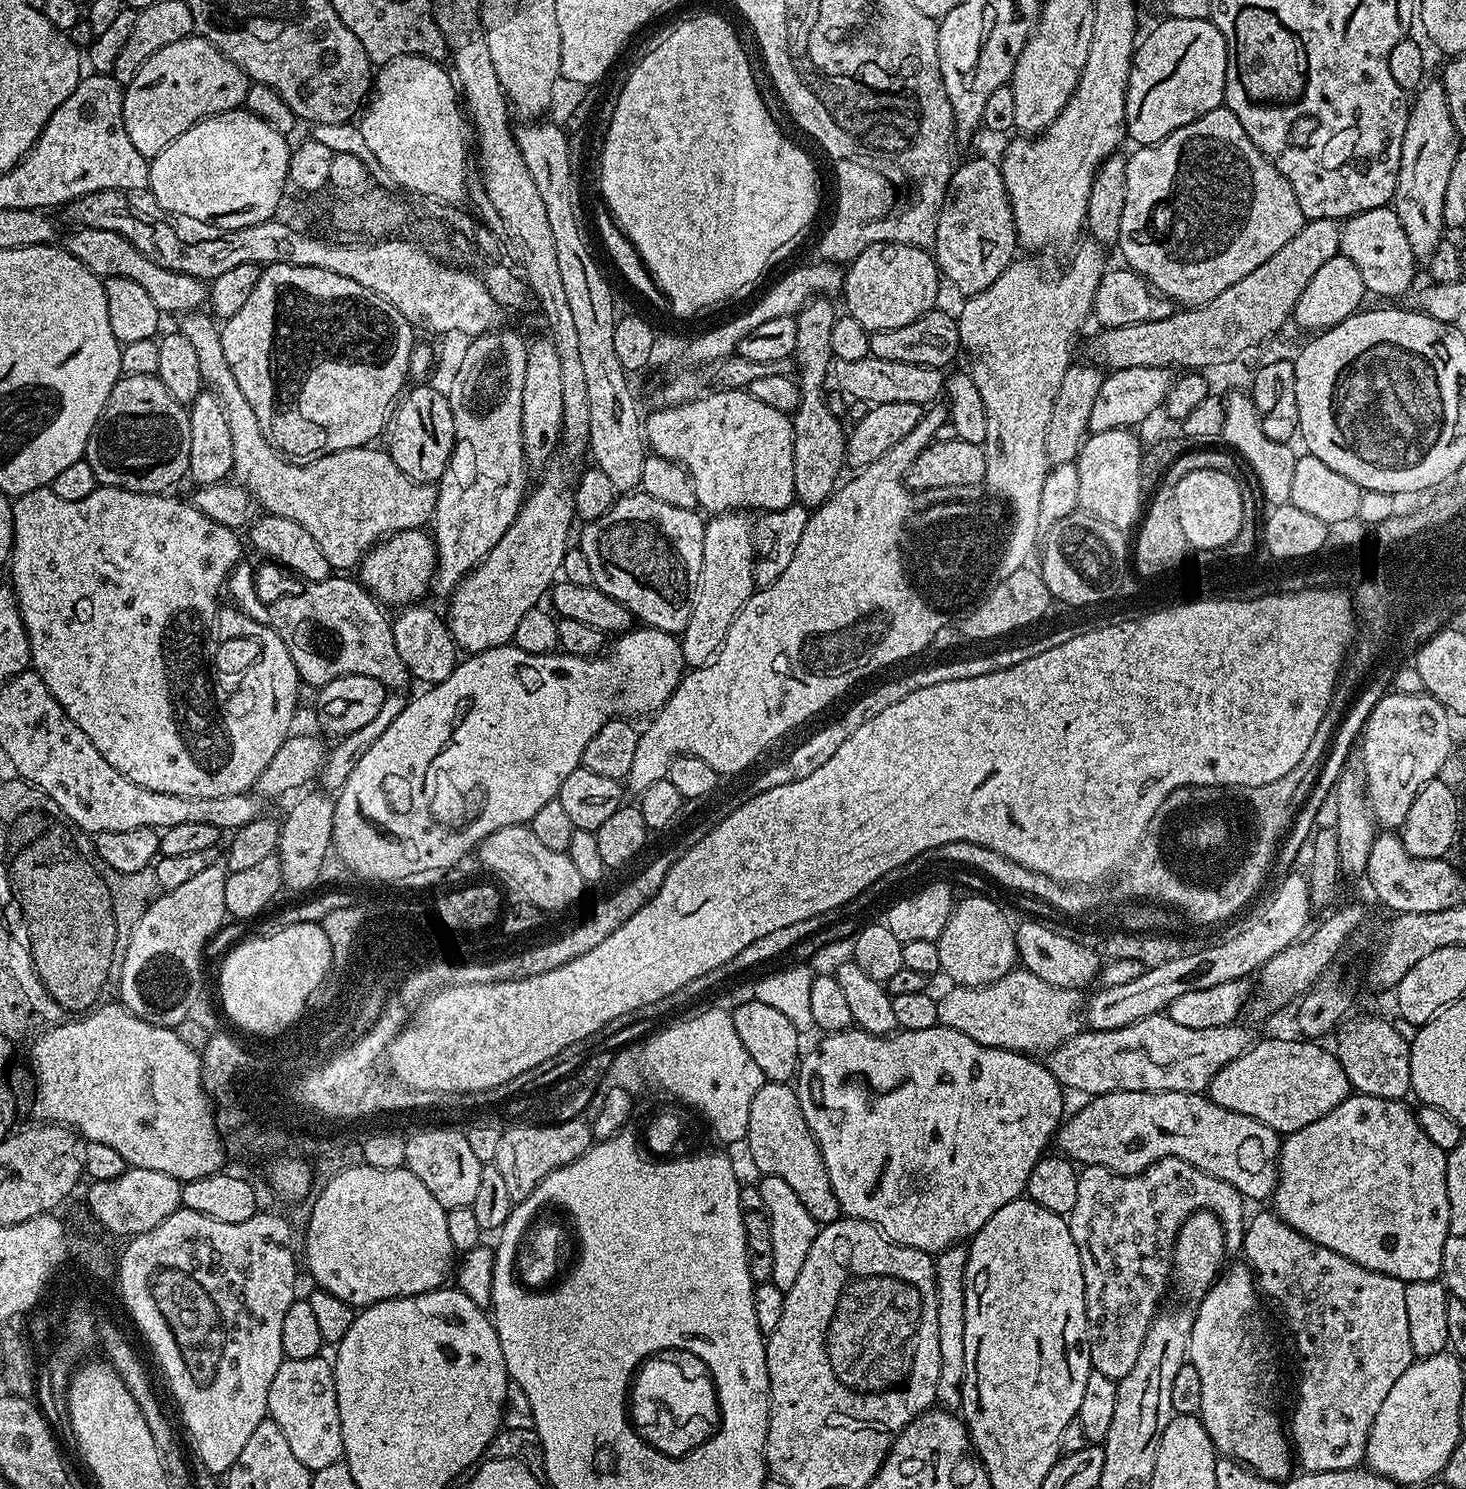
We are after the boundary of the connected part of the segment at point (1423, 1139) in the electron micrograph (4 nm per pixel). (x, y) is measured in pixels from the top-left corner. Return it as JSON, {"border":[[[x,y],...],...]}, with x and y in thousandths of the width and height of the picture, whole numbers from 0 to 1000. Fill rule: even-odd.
{"border":[[[920,735],[915,741],[910,743],[910,745],[907,745],[907,748],[899,751],[899,754],[894,754],[894,756],[888,756],[888,759],[878,761],[873,769],[873,785],[866,809],[871,817],[874,817],[881,825],[885,826],[885,829],[899,834],[899,837],[905,837],[905,839],[910,839],[915,842],[915,845],[921,845],[921,848],[926,848],[926,850],[932,850],[932,853],[942,854],[964,862],[971,860],[978,860],[982,856],[984,837],[986,837],[989,823],[989,807],[986,805],[988,774],[978,770],[978,767],[975,767],[973,759],[970,759],[968,749],[965,746],[962,747],[959,742],[958,739]]]}

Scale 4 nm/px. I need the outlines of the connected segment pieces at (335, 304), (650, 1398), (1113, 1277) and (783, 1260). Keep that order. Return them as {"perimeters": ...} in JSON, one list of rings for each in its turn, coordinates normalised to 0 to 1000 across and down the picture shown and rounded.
{"perimeters":[[[[200,177],[182,178],[178,182],[173,195],[171,197],[171,200],[165,205],[165,208],[162,208],[160,214],[152,216],[150,222],[151,238],[154,238],[154,243],[157,243],[157,248],[160,248],[160,254],[162,256],[165,265],[168,265],[171,273],[176,280],[176,286],[179,286],[179,291],[181,297],[184,297],[184,300],[188,302],[192,306],[200,310],[216,309],[222,305],[228,305],[231,302],[253,299],[256,296],[254,295],[261,287],[263,289],[266,282],[266,277],[271,267],[276,263],[276,255],[279,255],[280,253],[278,246],[282,233],[281,225],[282,225],[282,221],[278,215],[274,214],[274,211],[271,211],[271,208],[269,208],[266,203],[255,197],[255,195],[250,195],[250,192],[244,192],[244,189],[239,189],[239,187],[233,187],[233,184],[225,184],[225,181],[220,181],[214,179],[201,179]]],[[[453,903],[453,905],[445,905],[445,913],[439,913],[439,924],[434,929],[432,959],[442,968],[442,956],[461,956],[461,954],[475,954],[472,956],[472,973],[477,972],[477,962],[486,964],[491,959],[491,948],[494,948],[494,937],[491,935],[491,926],[486,921],[486,916],[472,908],[472,905],[464,905],[464,903]]],[[[796,776],[784,782],[781,787],[777,787],[776,790],[764,790],[762,787],[758,787],[756,784],[752,783],[741,782],[737,787],[735,791],[735,805],[733,807],[733,813],[729,815],[727,819],[730,823],[730,829],[733,829],[733,837],[735,837],[735,842],[738,845],[738,856],[739,856],[739,863],[741,864],[741,885],[742,886],[742,906],[744,907],[744,912],[747,921],[754,923],[754,925],[763,927],[768,923],[771,923],[774,915],[776,915],[776,907],[779,907],[779,901],[782,901],[782,896],[784,893],[786,887],[789,886],[792,880],[793,875],[791,872],[794,870],[794,867],[797,867],[798,858],[799,856],[799,840],[802,836],[802,829],[806,823],[806,821],[809,821],[809,818],[812,818],[812,815],[815,814],[827,814],[834,821],[835,826],[835,835],[838,839],[848,839],[849,837],[849,826],[850,824],[850,817],[849,819],[849,811],[850,807],[847,801],[842,797],[839,797],[839,794],[834,794],[834,791],[828,791],[825,788],[823,788],[820,786],[817,786],[817,783],[814,783],[812,780],[809,780],[806,778],[801,778]]],[[[521,790],[518,795],[518,806],[520,813],[525,821],[525,831],[527,832],[527,859],[525,860],[531,866],[538,868],[539,864],[542,864],[544,856],[547,856],[547,850],[550,848],[550,842],[553,842],[553,837],[555,837],[555,831],[558,827],[557,819],[547,810],[544,802],[542,802],[542,799],[533,794],[533,791]]]]}

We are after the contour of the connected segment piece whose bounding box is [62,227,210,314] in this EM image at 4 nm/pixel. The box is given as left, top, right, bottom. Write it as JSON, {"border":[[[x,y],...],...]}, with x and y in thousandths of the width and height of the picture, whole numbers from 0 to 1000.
{"border":[[[53,152],[42,162],[44,169],[47,169],[53,176],[59,179],[65,185],[71,188],[75,187],[89,187],[89,189],[94,189],[102,200],[105,200],[105,206],[111,211],[120,210],[128,211],[138,208],[142,203],[143,191],[140,189],[132,187],[130,184],[124,184],[121,181],[113,181],[113,179],[108,179],[108,176],[102,176],[94,165],[86,163],[83,157],[78,157],[78,154],[64,154],[63,153]]]}

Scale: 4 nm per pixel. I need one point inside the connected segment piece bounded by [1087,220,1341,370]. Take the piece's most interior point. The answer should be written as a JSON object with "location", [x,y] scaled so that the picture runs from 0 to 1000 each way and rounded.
{"location":[827,224]}

